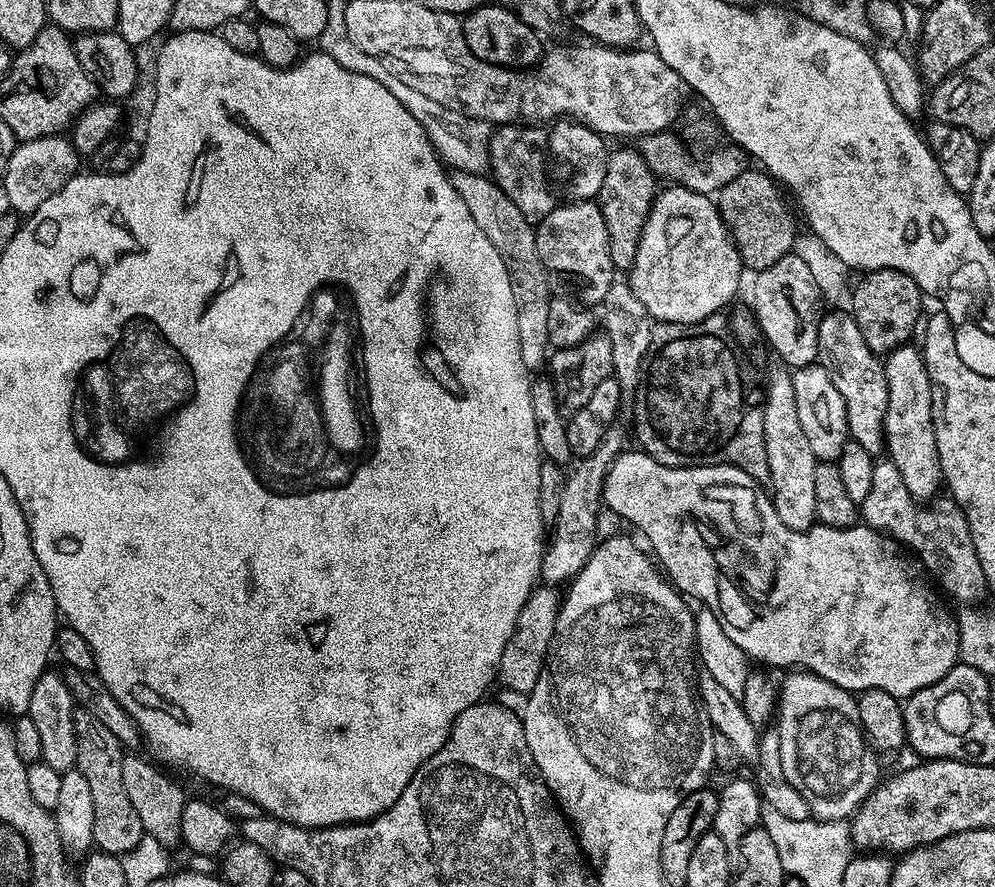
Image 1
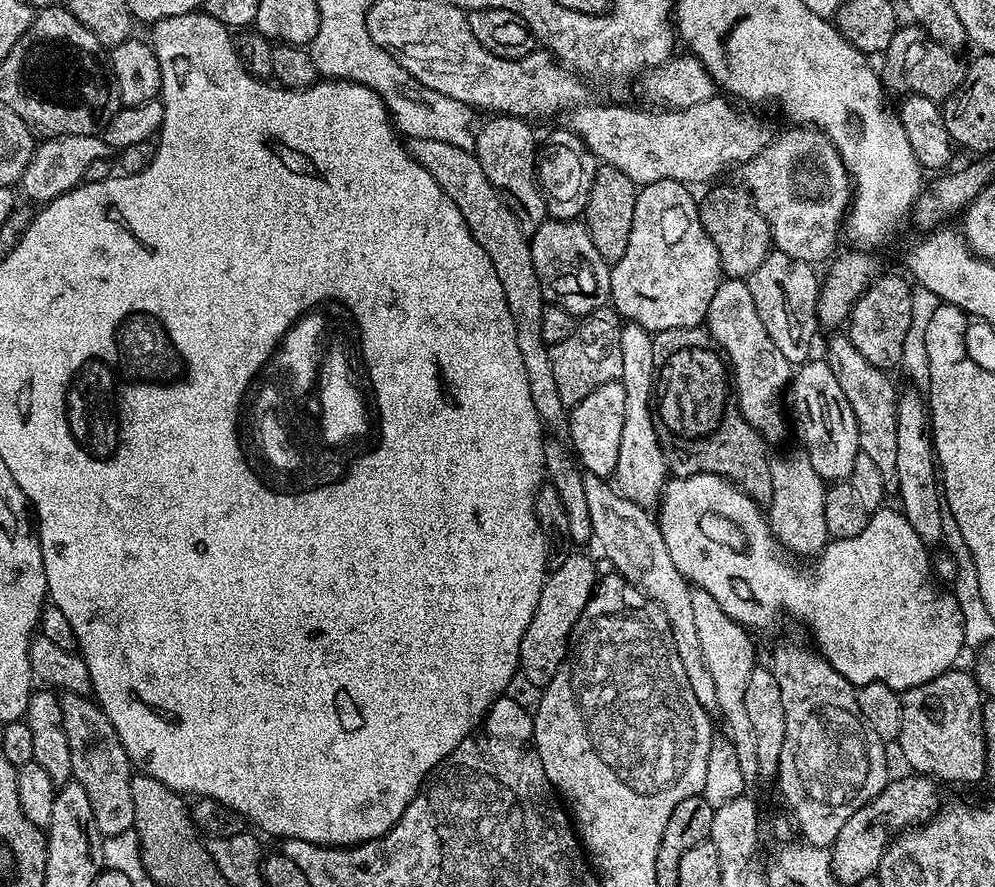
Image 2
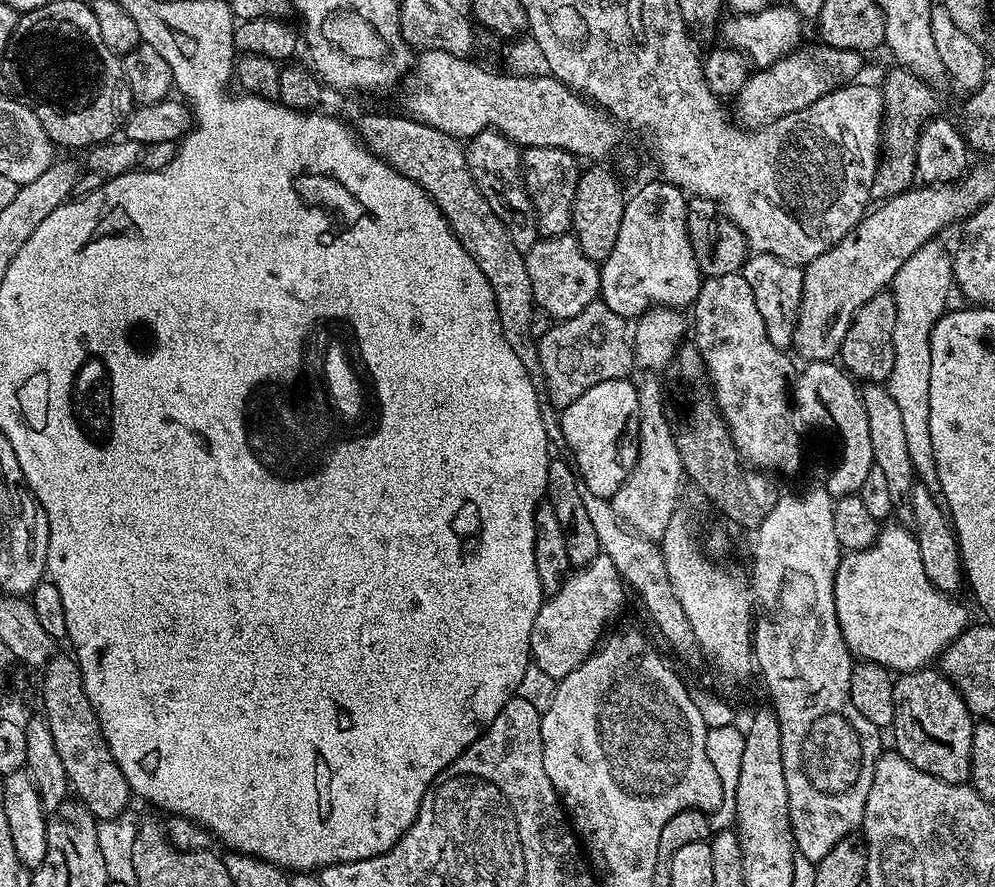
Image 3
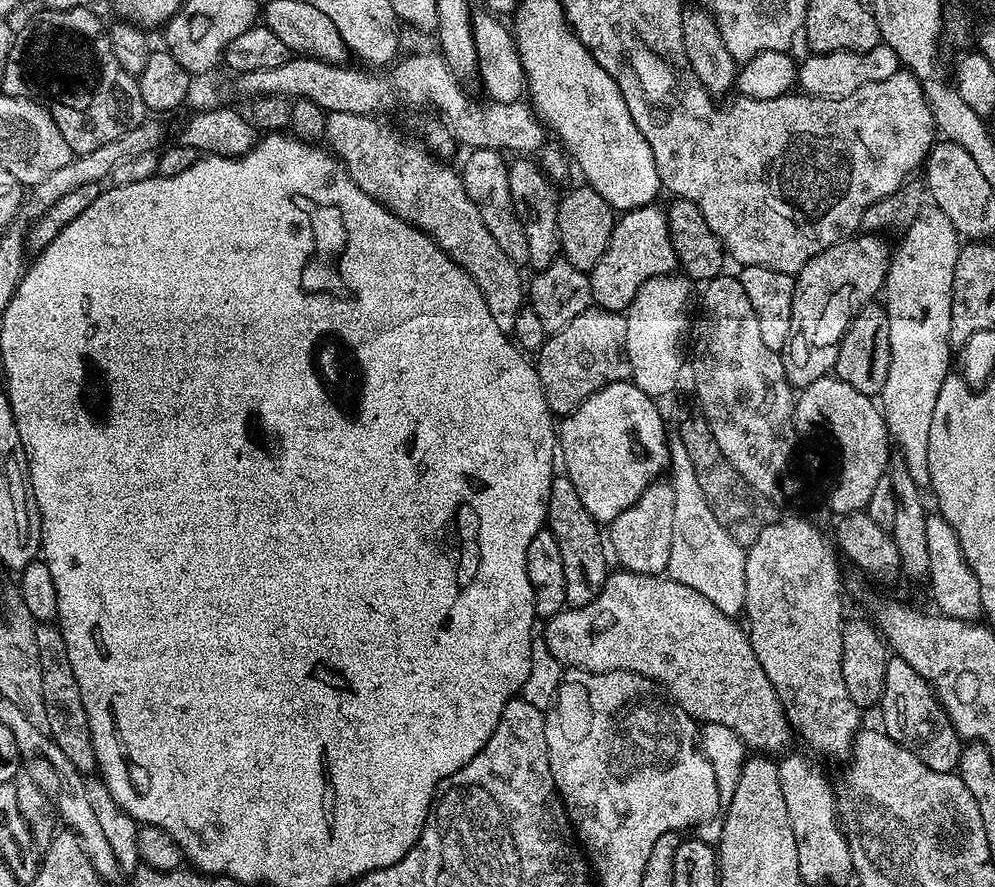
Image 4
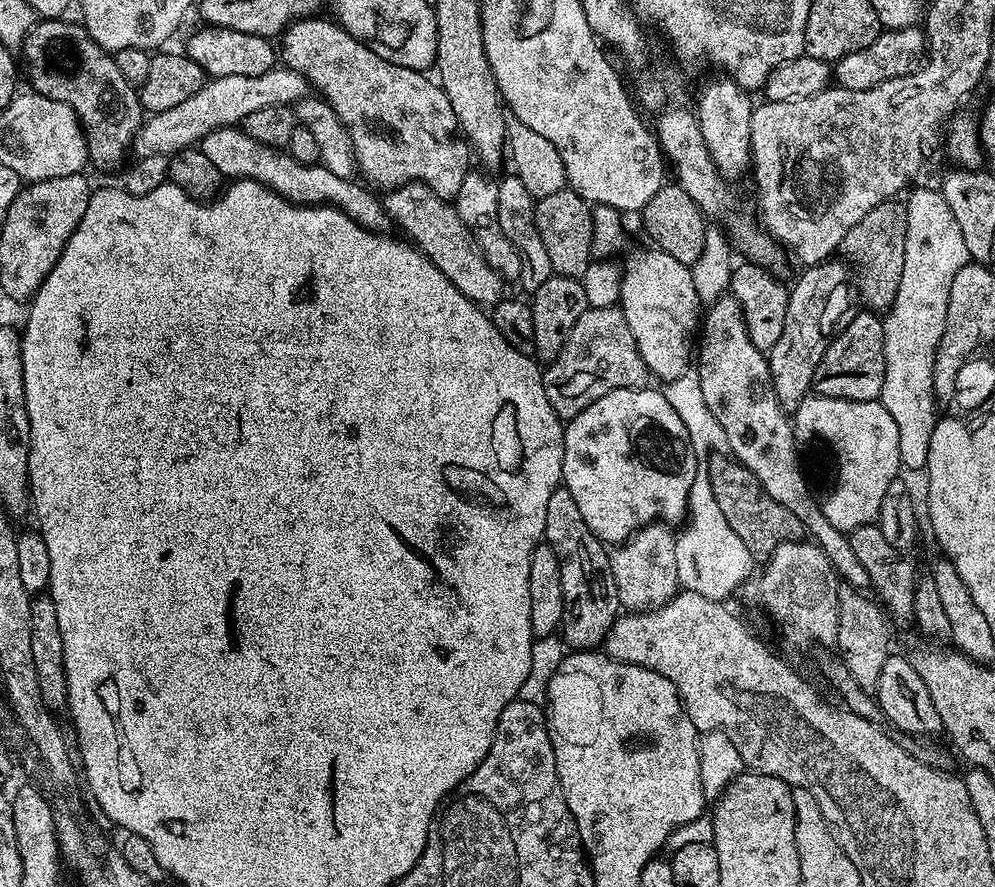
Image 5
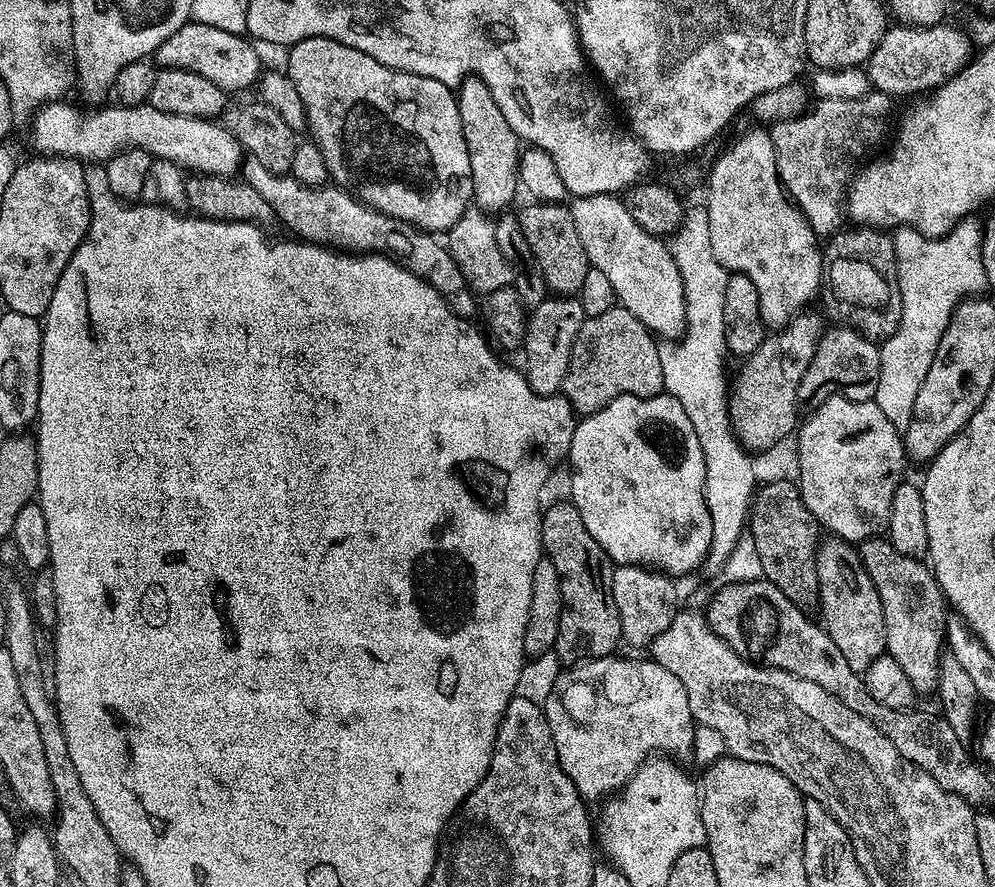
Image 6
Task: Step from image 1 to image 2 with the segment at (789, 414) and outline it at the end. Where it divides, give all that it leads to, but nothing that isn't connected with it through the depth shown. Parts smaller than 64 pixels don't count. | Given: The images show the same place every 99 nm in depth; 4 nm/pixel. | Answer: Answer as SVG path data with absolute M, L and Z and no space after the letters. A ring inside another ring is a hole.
M803 450L788 452L785 456L773 455L770 459L770 474L774 482L774 490L766 515L769 524L772 525L772 535L776 537L780 547L789 553L801 552L804 556L810 555L809 557L820 553L830 539L826 530L826 508L824 506L826 481L818 474L818 470L814 470L814 466L810 466L810 458Z

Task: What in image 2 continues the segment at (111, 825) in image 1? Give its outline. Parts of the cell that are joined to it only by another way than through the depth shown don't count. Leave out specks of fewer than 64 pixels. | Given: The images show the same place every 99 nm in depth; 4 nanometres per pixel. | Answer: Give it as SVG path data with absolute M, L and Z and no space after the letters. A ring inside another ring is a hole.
M66 692L60 696L62 708L62 730L66 730L66 743L70 745L70 766L72 779L77 780L90 797L90 810L94 810L94 822L98 826L101 837L120 835L124 831L133 829L134 822L134 797L130 794L130 782L134 775L132 760L126 754L110 718L96 703L95 699L79 696L73 692Z

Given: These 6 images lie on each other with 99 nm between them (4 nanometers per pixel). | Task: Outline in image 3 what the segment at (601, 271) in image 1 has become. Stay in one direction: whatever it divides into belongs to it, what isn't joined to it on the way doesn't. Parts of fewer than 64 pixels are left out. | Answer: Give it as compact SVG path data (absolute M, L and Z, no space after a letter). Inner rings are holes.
M546 236L537 240L528 252L524 253L526 274L530 274L530 286L534 290L537 309L559 322L582 314L600 295L600 269L597 261L582 254L576 237Z

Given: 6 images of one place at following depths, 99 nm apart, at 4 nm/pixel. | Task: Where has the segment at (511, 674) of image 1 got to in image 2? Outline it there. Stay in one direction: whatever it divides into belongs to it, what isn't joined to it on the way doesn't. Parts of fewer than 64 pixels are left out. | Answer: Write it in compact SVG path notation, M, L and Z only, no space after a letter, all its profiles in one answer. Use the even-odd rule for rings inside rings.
M565 555L564 561L547 573L530 626L526 626L526 634L522 634L519 671L530 683L543 686L554 678L558 666L570 651L572 627L592 599L597 583L598 571L588 556Z

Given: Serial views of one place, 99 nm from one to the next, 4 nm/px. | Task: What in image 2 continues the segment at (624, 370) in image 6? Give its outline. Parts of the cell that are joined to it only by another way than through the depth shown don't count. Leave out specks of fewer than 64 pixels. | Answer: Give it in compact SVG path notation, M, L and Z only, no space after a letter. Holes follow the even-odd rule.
M611 307L597 308L583 317L565 340L551 345L554 383L558 386L565 409L575 408L582 398L586 398L586 394L598 386L619 381L622 374L621 327L621 317Z

